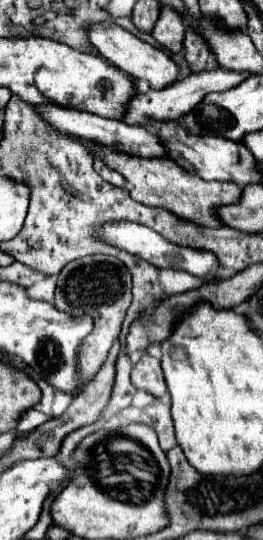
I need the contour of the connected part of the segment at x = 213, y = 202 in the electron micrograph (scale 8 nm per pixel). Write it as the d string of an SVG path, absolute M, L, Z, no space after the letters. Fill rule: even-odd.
M99 148L97 156L103 158L103 162L121 172L127 180L127 190L131 192L131 198L147 204L147 206L155 206L155 208L165 208L169 212L173 212L175 216L183 218L183 220L191 220L199 226L205 228L219 228L223 226L223 222L217 218L217 208L225 206L225 204L235 204L241 198L241 188L233 182L205 182L201 178L195 178L195 174L185 172L185 168L177 166L173 160L161 160L161 158L131 158L125 154L117 154L109 148Z

